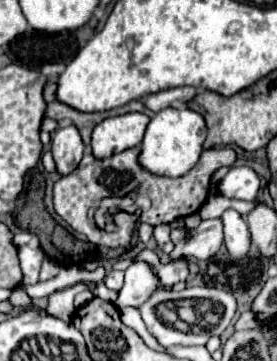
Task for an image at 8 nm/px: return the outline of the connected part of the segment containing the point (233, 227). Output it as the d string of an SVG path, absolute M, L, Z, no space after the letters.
M226 210L222 214L222 220L224 220L224 244L230 252L232 258L240 260L248 254L250 250L250 230L248 230L248 224L242 220L242 216L236 212L236 210Z

